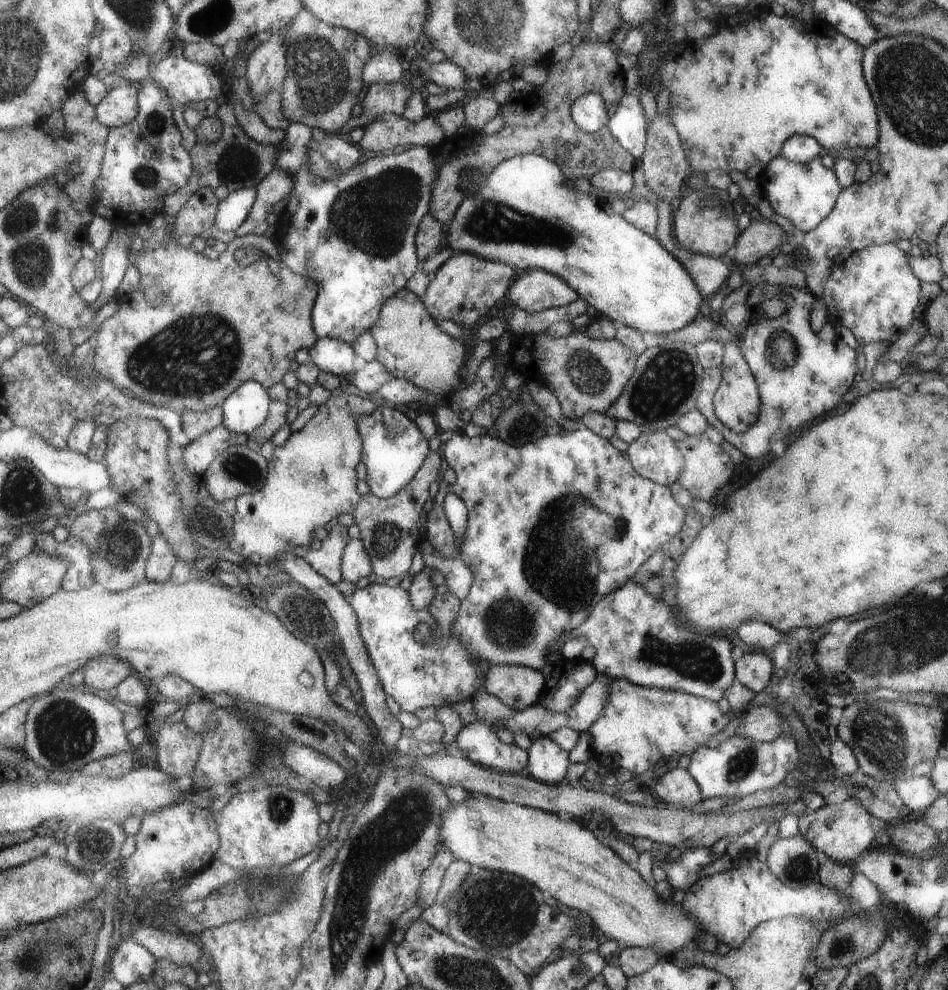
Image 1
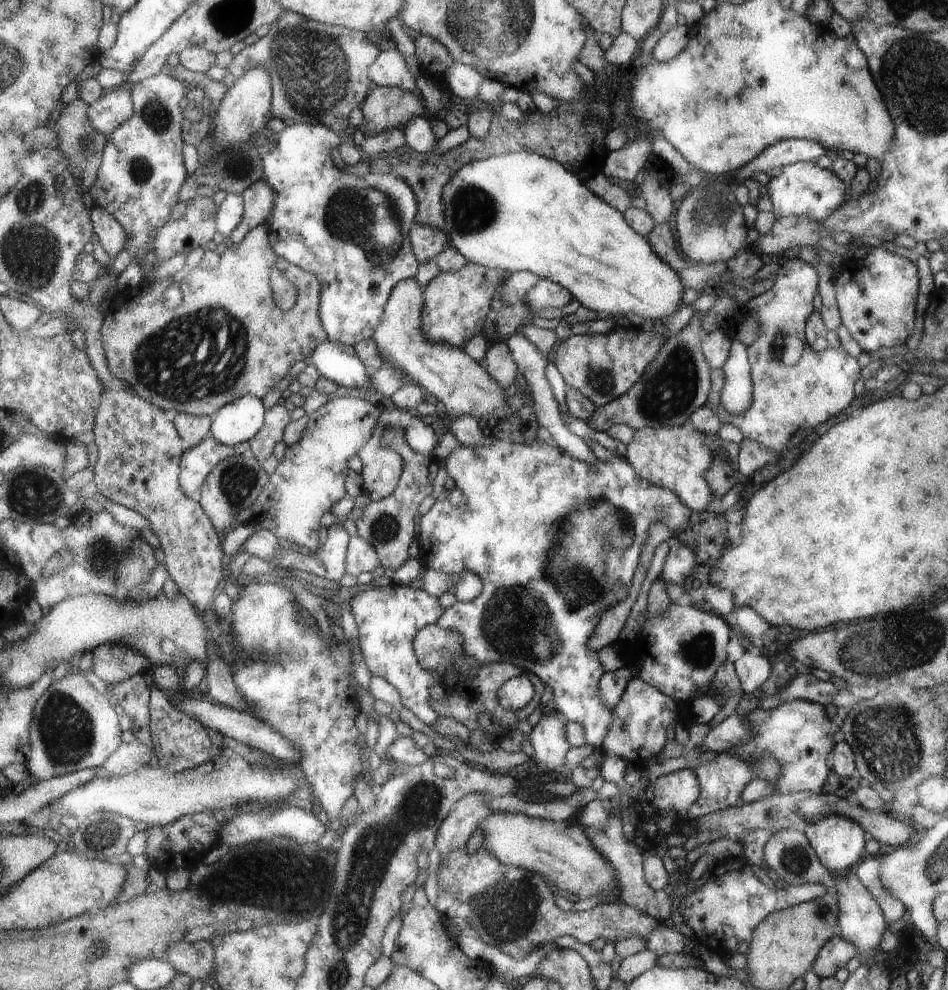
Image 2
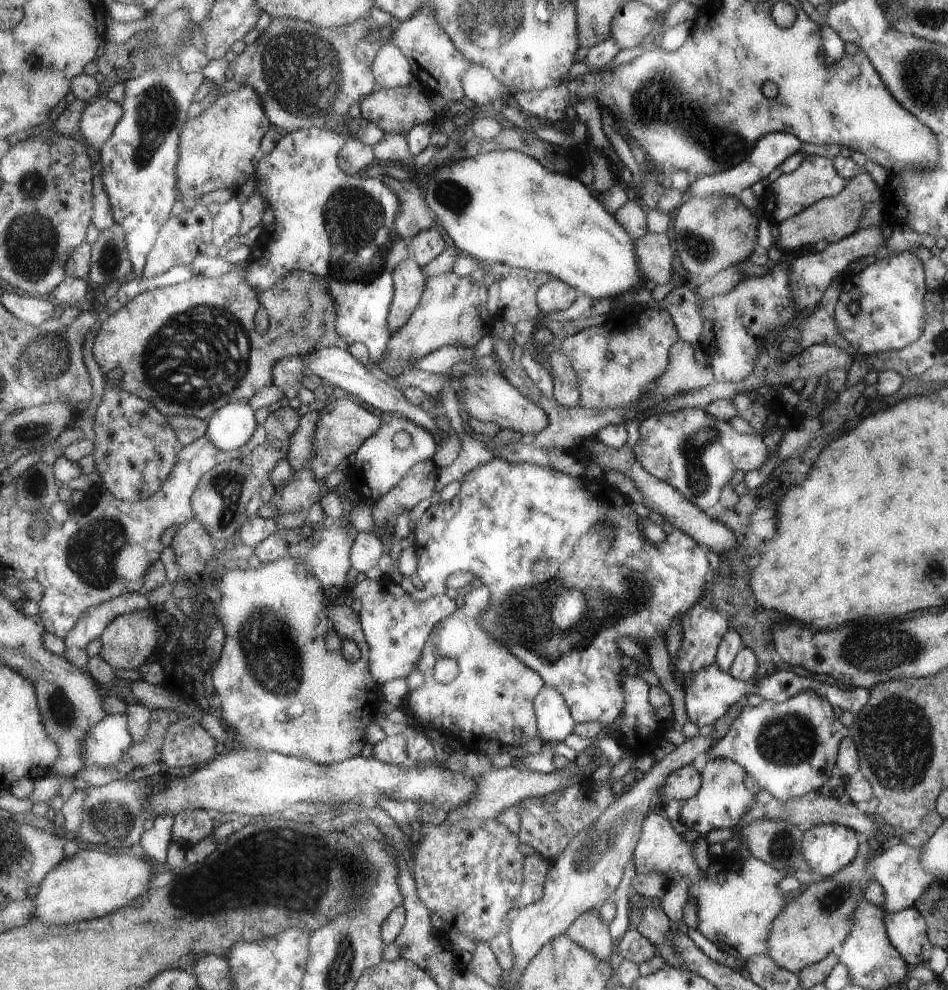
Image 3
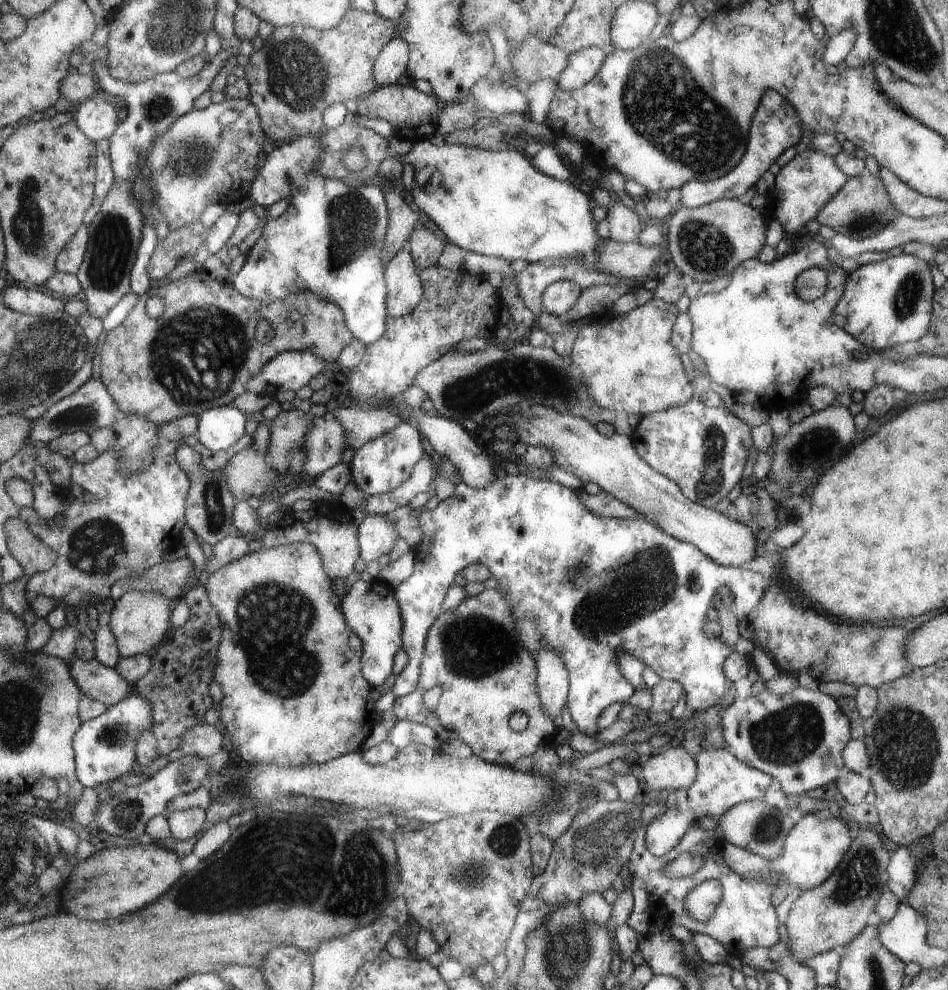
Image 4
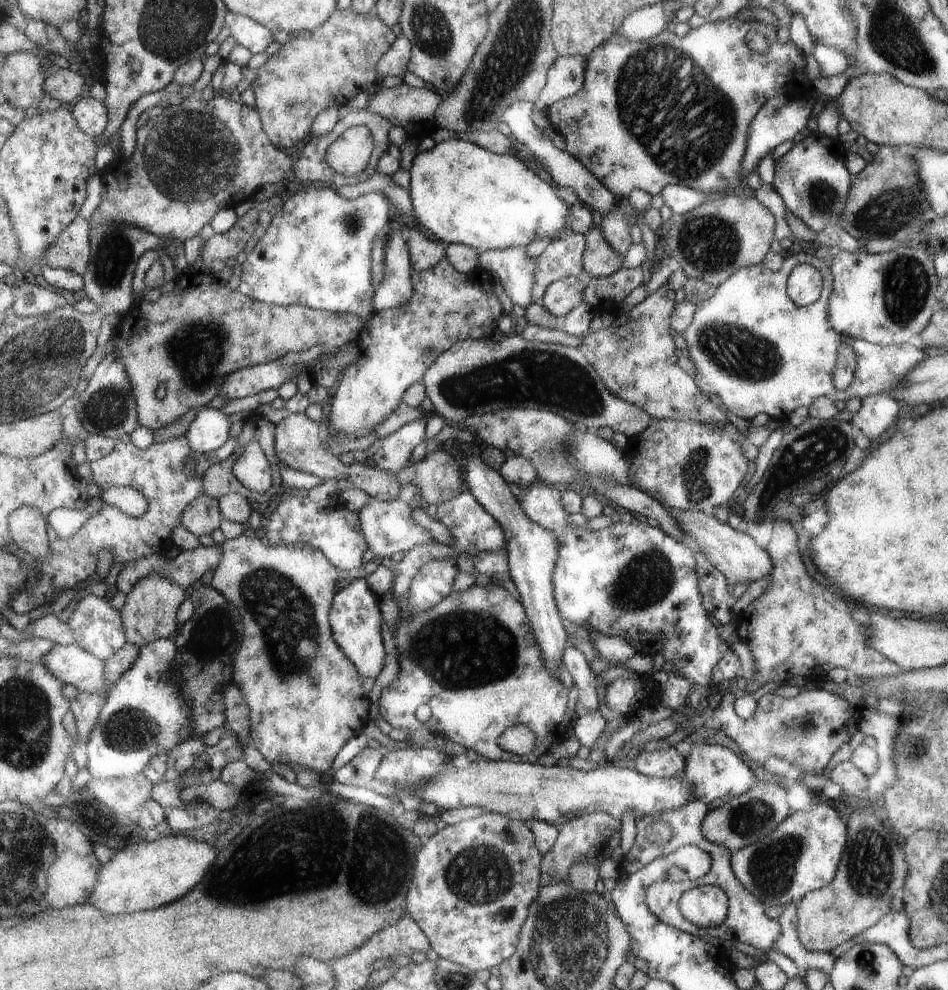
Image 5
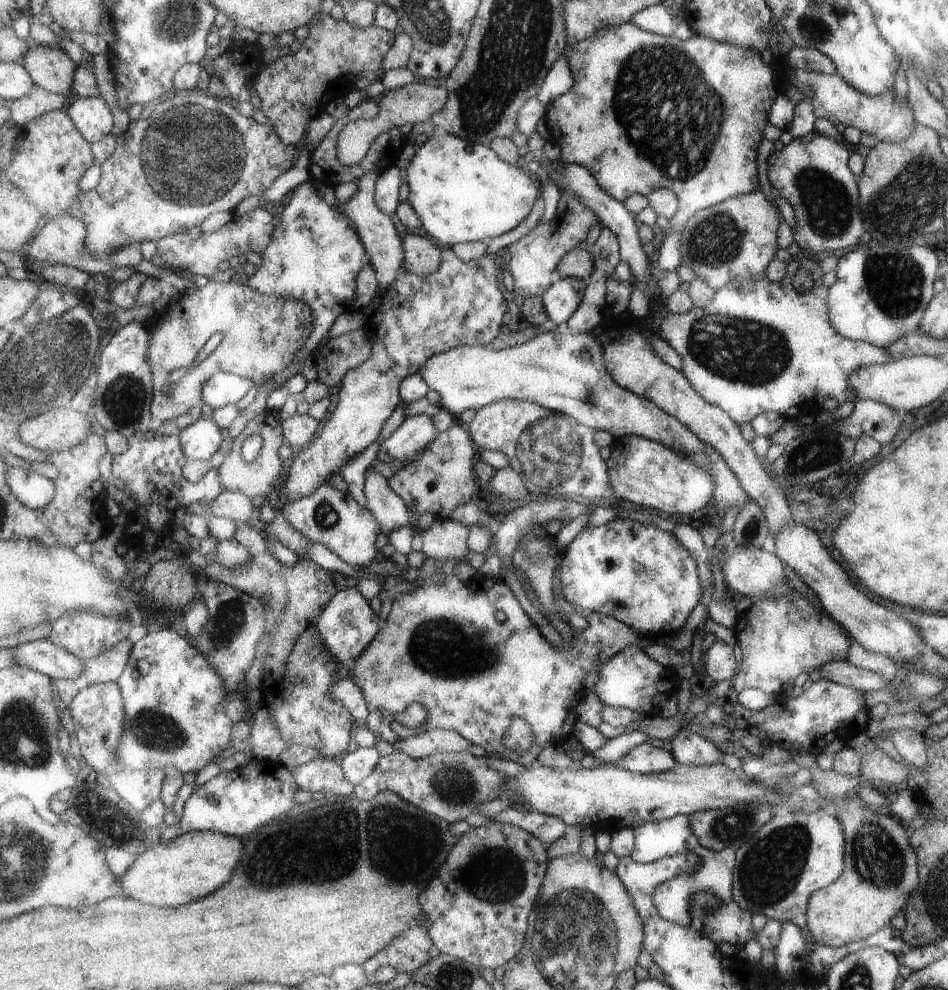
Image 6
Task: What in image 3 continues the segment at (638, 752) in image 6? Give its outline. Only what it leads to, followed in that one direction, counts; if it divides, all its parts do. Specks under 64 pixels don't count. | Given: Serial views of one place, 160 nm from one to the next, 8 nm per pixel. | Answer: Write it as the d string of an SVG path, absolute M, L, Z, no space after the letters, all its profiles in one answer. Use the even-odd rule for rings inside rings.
M691 763L676 768L664 779L659 796L668 802L691 798L700 787L700 772L697 772Z

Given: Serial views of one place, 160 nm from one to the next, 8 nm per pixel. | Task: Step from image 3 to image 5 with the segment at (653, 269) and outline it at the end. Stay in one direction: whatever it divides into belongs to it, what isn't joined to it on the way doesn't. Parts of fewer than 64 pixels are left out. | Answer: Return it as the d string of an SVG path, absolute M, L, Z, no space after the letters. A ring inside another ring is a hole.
M592 224L584 234L587 238L587 248L583 264L587 274L592 278L607 278L617 270L625 268L625 256L609 244L609 240L603 235L601 225L598 228Z

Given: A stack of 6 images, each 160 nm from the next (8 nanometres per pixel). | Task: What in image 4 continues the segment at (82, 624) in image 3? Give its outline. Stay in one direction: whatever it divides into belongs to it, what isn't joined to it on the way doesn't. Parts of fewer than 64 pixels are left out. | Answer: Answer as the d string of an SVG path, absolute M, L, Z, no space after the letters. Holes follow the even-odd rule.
M65 625L51 632L48 641L42 646L44 655L60 658L71 664L76 658L76 646L83 635L73 625Z

